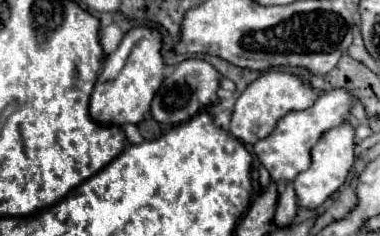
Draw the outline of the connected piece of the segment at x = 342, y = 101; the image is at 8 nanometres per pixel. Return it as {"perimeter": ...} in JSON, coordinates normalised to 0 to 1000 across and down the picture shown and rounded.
{"perimeter":[[[879,373],[879,381],[853,390],[826,432],[826,449],[805,458],[800,475],[747,483],[732,508],[726,542],[700,585],[689,585],[668,610],[668,653],[695,695],[695,712],[711,729],[711,754],[732,780],[747,780],[747,771],[768,771],[795,720],[805,720],[816,703],[816,636],[837,602],[837,585],[858,551],[895,534],[905,508],[926,508],[926,483],[921,483],[926,424],[932,424],[932,407],[916,381]]]}

